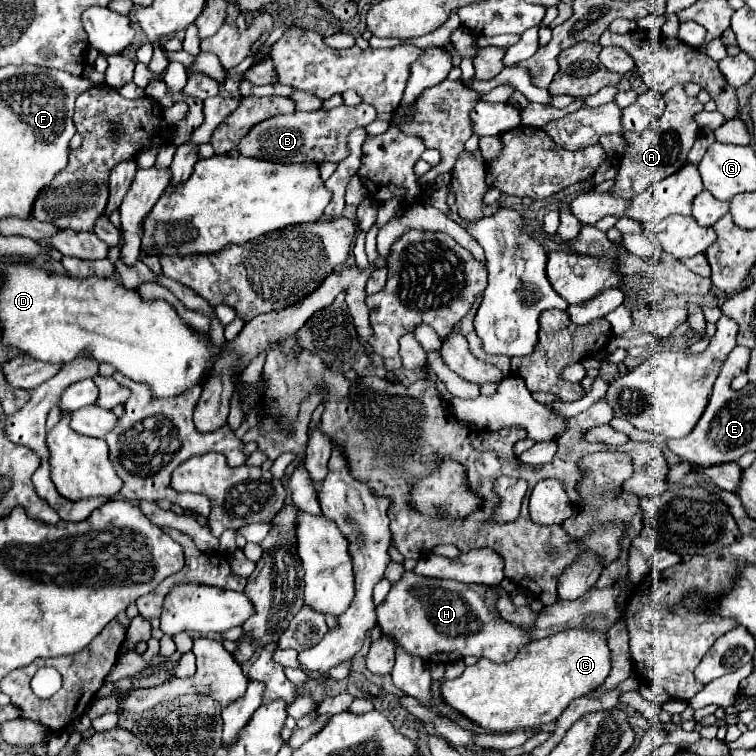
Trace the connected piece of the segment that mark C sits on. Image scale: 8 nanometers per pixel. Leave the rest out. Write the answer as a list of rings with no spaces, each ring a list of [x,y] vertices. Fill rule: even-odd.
[[[574,628],[528,642],[510,662],[496,664],[480,660],[468,666],[462,676],[440,682],[440,696],[458,714],[488,732],[514,732],[518,728],[538,728],[558,720],[574,698],[596,690],[610,674],[610,668],[606,634]]]

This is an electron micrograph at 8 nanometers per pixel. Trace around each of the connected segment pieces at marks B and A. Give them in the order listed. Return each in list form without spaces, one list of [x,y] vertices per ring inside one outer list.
[[[366,102],[358,106],[338,106],[328,110],[316,112],[294,112],[294,114],[280,114],[272,116],[266,122],[258,122],[252,126],[236,152],[240,156],[254,156],[266,158],[268,162],[284,162],[284,164],[302,164],[302,162],[342,162],[348,156],[348,134],[354,128],[366,126],[376,120],[376,110]]]
[[[684,86],[670,88],[664,94],[664,102],[664,114],[652,120],[648,130],[622,134],[626,138],[626,152],[618,164],[618,174],[614,178],[610,192],[622,196],[624,200],[644,192],[650,184],[676,174],[686,164],[686,156],[698,138],[698,124],[694,120],[694,115],[704,110],[704,104],[698,98],[686,96]]]

